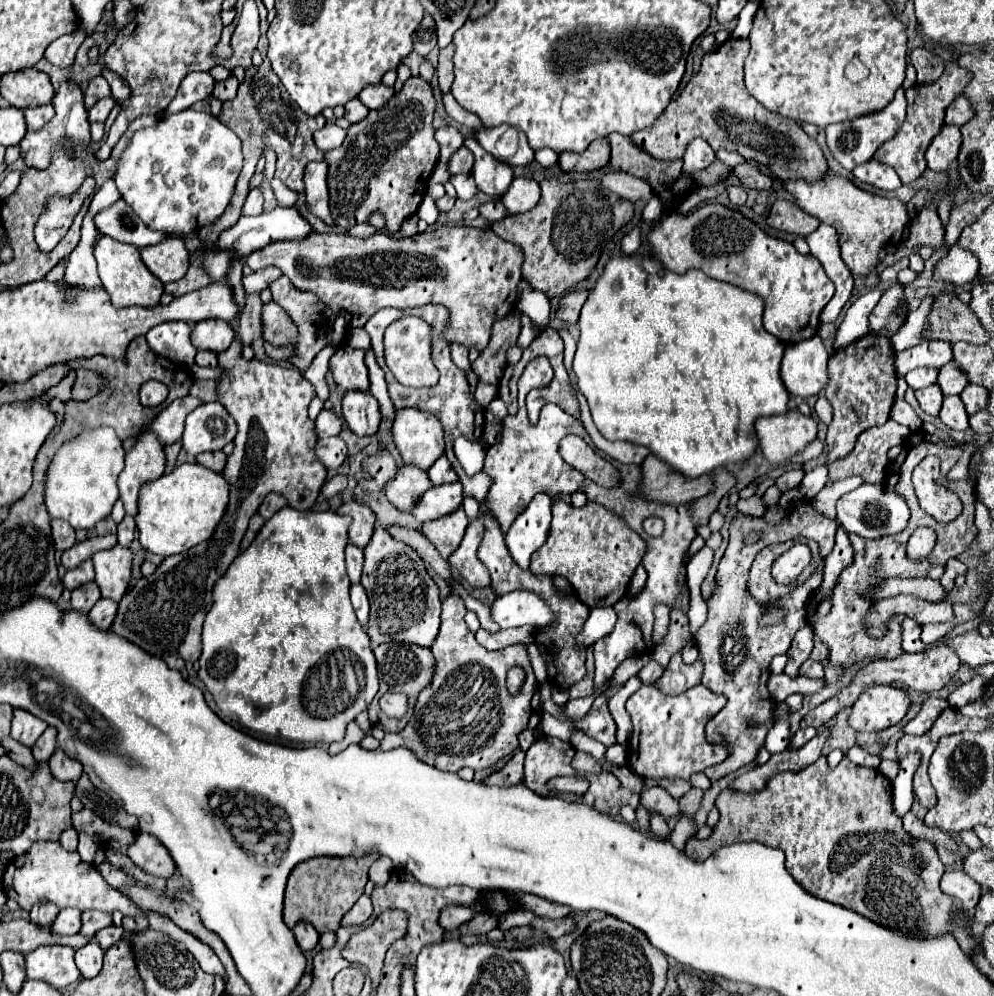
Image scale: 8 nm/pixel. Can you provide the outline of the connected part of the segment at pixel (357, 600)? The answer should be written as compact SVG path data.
M361 583L351 585L351 603L355 607L355 615L357 615L359 623L367 625L367 621L369 621L369 599L367 599L367 593L365 593Z

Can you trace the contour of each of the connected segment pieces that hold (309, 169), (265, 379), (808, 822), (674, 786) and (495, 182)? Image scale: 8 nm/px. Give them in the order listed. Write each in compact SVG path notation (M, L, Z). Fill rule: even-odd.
M327 161L307 163L305 167L305 195L309 209L323 219L327 225L333 225L329 211L329 187L327 187Z
M237 337L227 351L219 353L219 365L225 369L219 381L219 401L225 405L225 409L237 423L235 449L227 457L227 465L223 469L223 475L231 483L231 497L229 497L227 513L217 525L209 541L199 543L187 553L165 557L153 575L137 579L133 589L125 593L125 597L119 601L115 621L109 629L111 633L135 643L137 647L141 647L143 651L155 657L179 653L187 663L197 661L201 655L201 625L213 603L211 587L215 579L219 579L227 571L231 561L239 555L239 543L247 531L247 523L257 513L265 495L271 491L281 493L289 501L291 507L305 511L315 503L319 489L327 477L325 465L315 459L313 447L315 447L317 437L313 431L313 421L307 417L307 405L315 397L313 385L293 367L273 365L273 363L265 363L257 359L251 359L251 363L247 363L245 359L241 359L241 343Z
M821 755L819 761L807 765L807 769L801 769L799 773L777 773L767 781L763 791L743 793L727 787L719 793L715 807L719 809L721 817L713 827L711 837L705 841L691 837L687 841L685 853L693 861L705 861L709 855L715 853L715 849L737 841L757 841L769 847L779 847L787 857L787 871L791 873L791 877L811 895L843 905L871 921L901 931L923 931L921 935L939 935L951 931L963 951L969 955L973 953L975 943L971 939L969 927L965 925L953 929L951 925L955 905L953 899L947 897L939 887L939 879L945 869L935 847L905 833L901 819L893 813L891 781L879 769L859 767L847 757L843 757L835 769L831 769L825 755Z
M653 779L645 781L645 787L653 787L653 785L659 785L659 787L667 789L669 795L675 797L675 799L681 799L691 789L689 781L653 781Z
M465 139L463 143L465 147L469 147L475 155L475 165L473 165L473 177L475 183L479 187L479 191L487 193L487 195L503 195L507 191L507 187L513 181L513 171L509 165L497 161L495 157L491 157L475 139Z

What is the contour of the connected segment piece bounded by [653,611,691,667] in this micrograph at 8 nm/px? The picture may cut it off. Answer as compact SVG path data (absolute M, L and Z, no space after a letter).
M671 611L671 623L669 623L669 631L663 637L663 641L653 649L653 659L659 665L667 665L671 655L681 651L685 647L685 643L691 641L689 635L689 619L685 613L681 611Z

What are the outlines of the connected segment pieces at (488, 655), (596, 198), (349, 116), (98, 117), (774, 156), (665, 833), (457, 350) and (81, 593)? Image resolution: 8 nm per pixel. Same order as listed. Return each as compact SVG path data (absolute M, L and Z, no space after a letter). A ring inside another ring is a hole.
M449 595L447 599L443 599L441 629L439 629L435 643L431 645L431 651L437 661L433 681L421 691L417 705L415 705L415 717L409 719L407 727L399 733L385 733L385 737L381 741L383 751L393 749L393 747L409 747L427 765L433 765L441 771L453 771L453 773L459 771L461 767L471 767L471 769L491 767L501 757L515 751L519 745L517 735L529 727L529 721L533 715L531 701L539 687L537 679L533 675L527 651L525 651L525 645L511 645L511 647L505 647L499 651L487 651L485 647L481 647L477 643L475 635L469 631L469 627L465 623L463 615L465 615L465 605L459 595ZM515 665L519 665L525 671L525 681L523 681L523 689L519 693L515 693L515 697L511 697L511 693L507 693L505 679L507 679L507 671L513 669Z
M551 179L541 181L539 185L541 199L533 209L519 215L507 215L505 219L495 221L491 229L505 241L523 249L523 279L531 281L537 291L543 291L553 299L593 273L603 245L633 217L633 203L609 193L597 179L573 183Z
M351 99L351 101L345 103L345 119L347 119L349 123L359 123L359 121L363 121L363 119L367 117L367 113L369 113L369 109L367 109L359 99Z
M107 97L107 99L97 101L97 105L89 109L89 123L103 123L115 103L117 103L117 101L115 101L113 97Z
M733 37L719 45L717 51L705 53L701 59L701 69L683 87L679 97L671 99L655 125L633 133L631 139L635 145L639 145L639 149L645 149L655 159L675 161L681 159L687 143L691 143L693 137L701 137L715 151L737 151L745 159L755 159L757 163L767 165L781 181L821 181L829 173L829 165L817 141L811 139L795 121L767 111L759 101L755 101L755 97L747 93L743 83L743 61L747 53L749 41Z
M653 813L653 815L651 815L651 833L657 835L657 837L663 837L665 841L669 841L671 829L665 827L665 817L661 817L659 813Z
M451 345L451 353L453 353L453 361L463 369L463 371L469 371L471 369L471 363L469 363L469 349L463 347L463 345Z
M89 581L73 591L71 595L71 609L77 613L89 613L91 607L101 599L99 587L95 581Z

